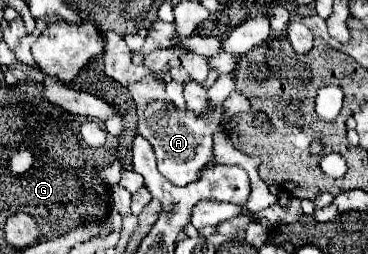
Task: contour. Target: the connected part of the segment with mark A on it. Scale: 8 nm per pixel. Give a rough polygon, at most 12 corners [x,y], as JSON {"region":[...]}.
{"region":[[241,92],[211,116],[149,100],[137,132],[159,172],[185,186],[213,160],[213,134],[249,110]]}

